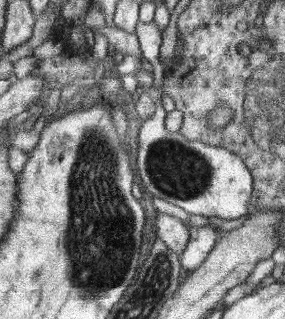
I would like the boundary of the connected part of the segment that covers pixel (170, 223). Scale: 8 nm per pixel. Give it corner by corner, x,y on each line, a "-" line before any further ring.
158,213
155,222
157,237
161,238
171,251
182,256
191,239
191,229
177,217

